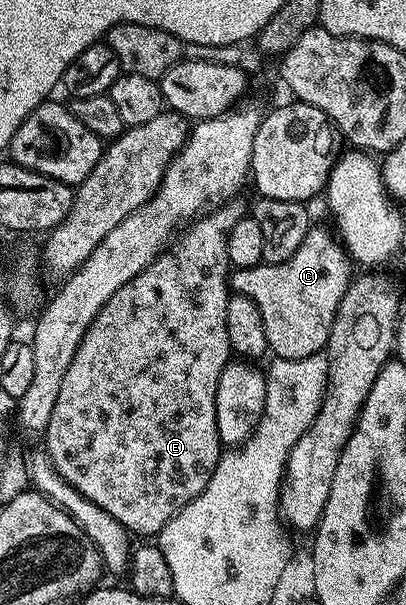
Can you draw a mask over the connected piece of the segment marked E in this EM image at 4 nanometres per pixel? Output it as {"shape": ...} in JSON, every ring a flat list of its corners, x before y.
{"shape":[[233,197,213,206,207,213,193,219,173,238,154,262,146,265,146,269,142,269,138,277,126,281,126,285,122,285,122,289,118,289,118,293,114,293,114,297,110,297,110,301,102,305,98,317,94,317,88,332,82,337,74,353,74,361,70,369,66,369,66,377,62,377,62,389,58,389,58,401,54,401,54,413,50,413,50,421,42,433,43,450,50,457,54,469,58,469,58,473,62,473,62,477,70,481,70,485,74,485,78,493,82,493,82,497,106,509,106,513,110,513,110,517,117,519,133,536,159,536,160,530,187,503,194,501,194,497,198,497,202,489,206,489,220,460,222,444,218,437,218,421,214,417,214,393,218,389,218,377,222,377,222,369,232,355,232,346,226,337,226,305,230,294,230,264,226,253,226,241,230,229,234,229,234,225,238,225,238,221,245,218,245,215,246,203,244,207,240,197]]}

